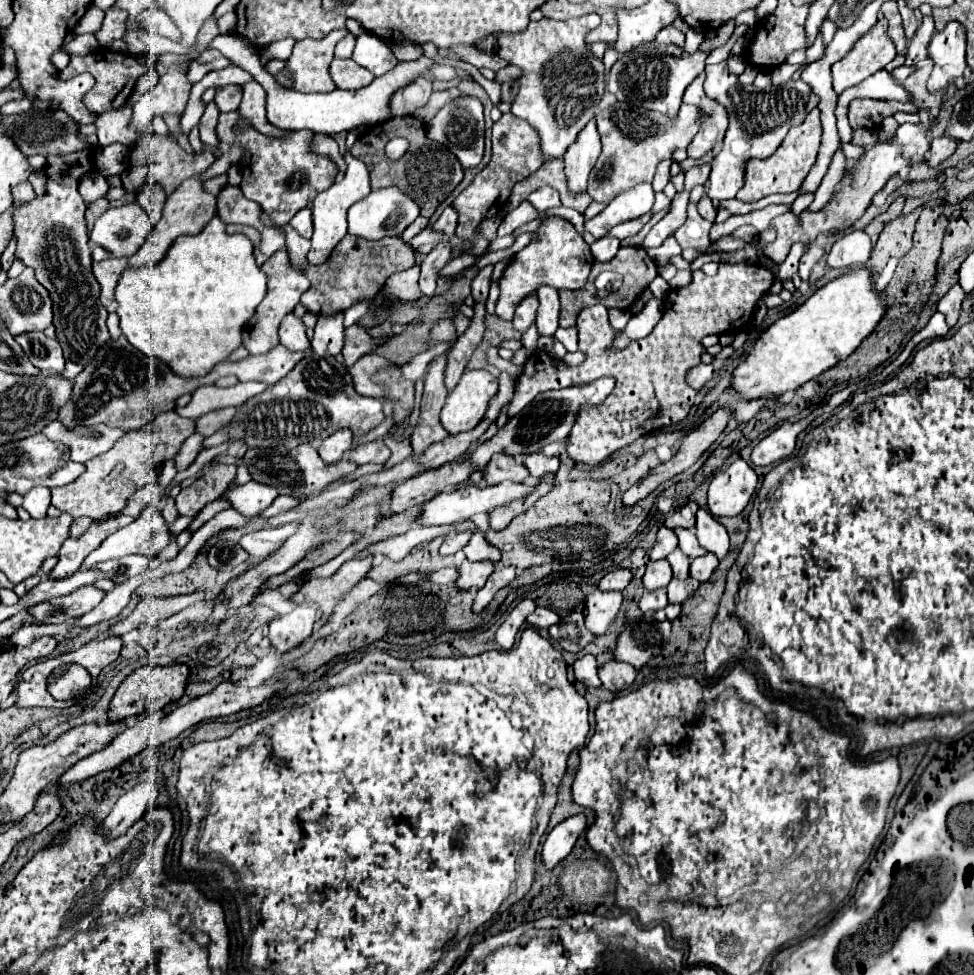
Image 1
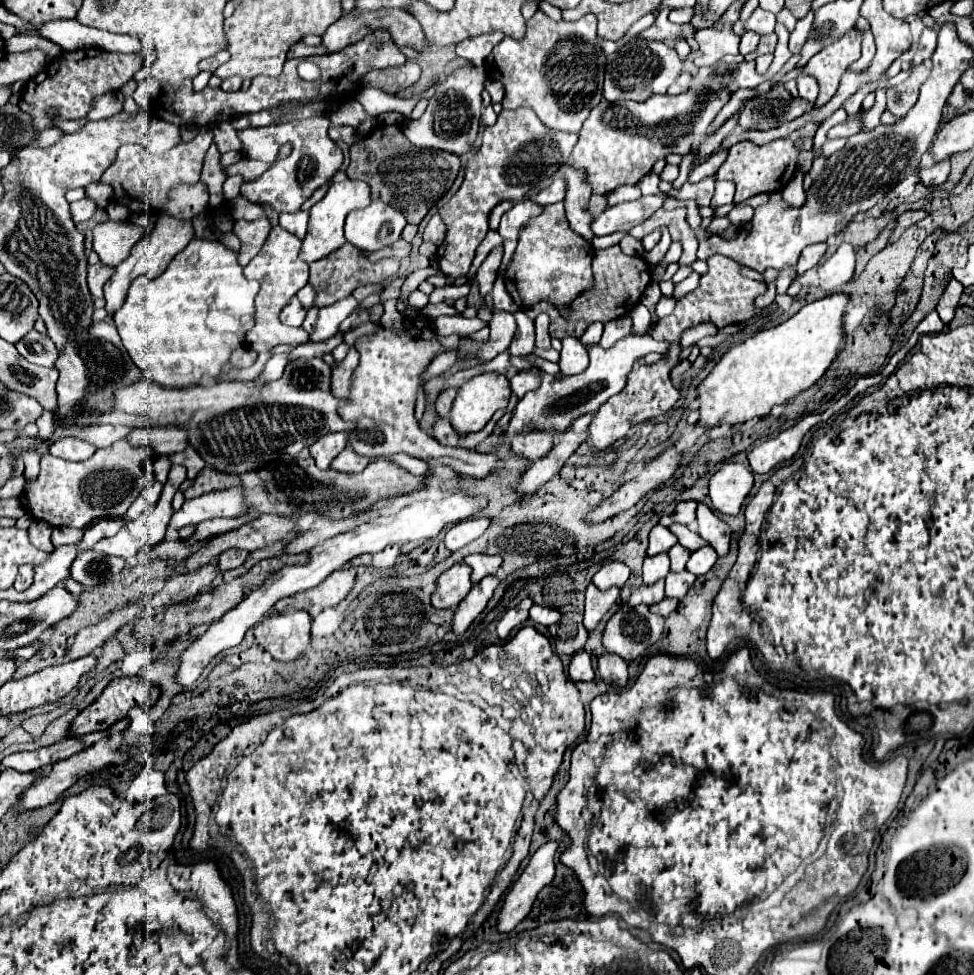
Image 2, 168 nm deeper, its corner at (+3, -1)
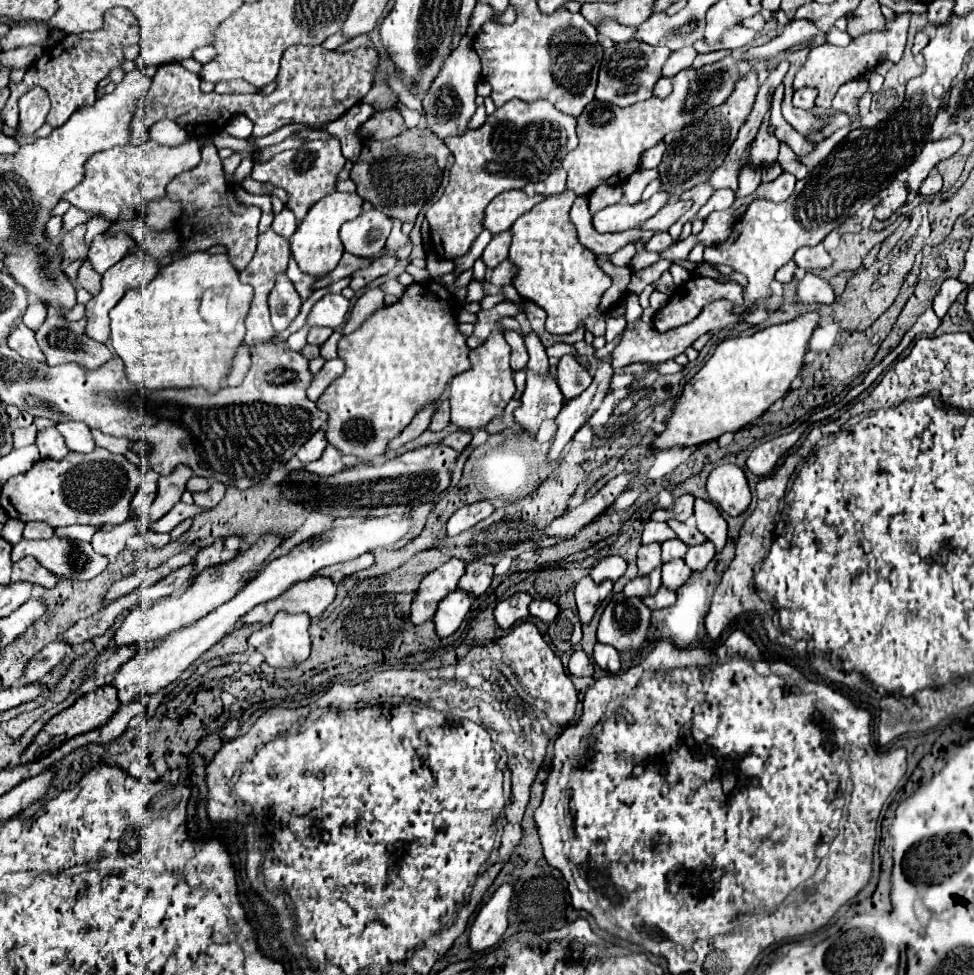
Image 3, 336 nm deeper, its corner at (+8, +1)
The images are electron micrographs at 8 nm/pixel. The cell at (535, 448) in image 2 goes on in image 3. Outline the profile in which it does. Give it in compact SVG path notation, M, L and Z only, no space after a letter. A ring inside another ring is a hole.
M530 333L526 335L526 349L528 349L528 365L526 365L526 375L528 375L528 381L526 381L526 391L522 395L522 405L514 411L514 417L516 417L516 423L524 425L524 431L530 433L530 435L536 435L538 427L542 425L544 419L554 419L562 405L564 405L564 397L556 385L556 379L550 375L550 363L548 363L548 355L546 355L546 347L540 343L540 337L536 333Z

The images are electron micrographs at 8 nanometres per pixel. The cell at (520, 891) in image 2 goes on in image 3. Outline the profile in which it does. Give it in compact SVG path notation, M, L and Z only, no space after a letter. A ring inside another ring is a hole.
M502 885L492 895L492 899L478 911L468 937L468 945L472 951L484 951L500 941L500 937L508 927L510 899L512 899L512 885Z

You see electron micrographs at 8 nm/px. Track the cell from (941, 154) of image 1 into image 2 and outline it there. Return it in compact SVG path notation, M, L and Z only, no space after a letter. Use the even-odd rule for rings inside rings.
M941 161L941 163L933 163L931 167L927 167L923 173L921 173L921 181L925 187L931 187L931 185L939 185L947 179L949 175L949 161Z

